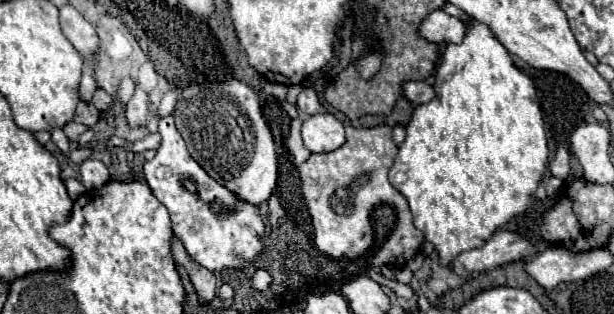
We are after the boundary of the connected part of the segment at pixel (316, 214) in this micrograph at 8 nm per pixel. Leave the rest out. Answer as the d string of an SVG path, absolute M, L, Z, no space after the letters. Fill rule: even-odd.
M349 125L343 147L331 153L311 155L299 165L301 189L315 231L313 241L319 251L333 259L355 259L369 249L375 231L375 267L389 265L401 269L415 253L419 253L423 235L413 225L407 199L387 179L395 155L397 145L391 139L389 125L369 129Z

